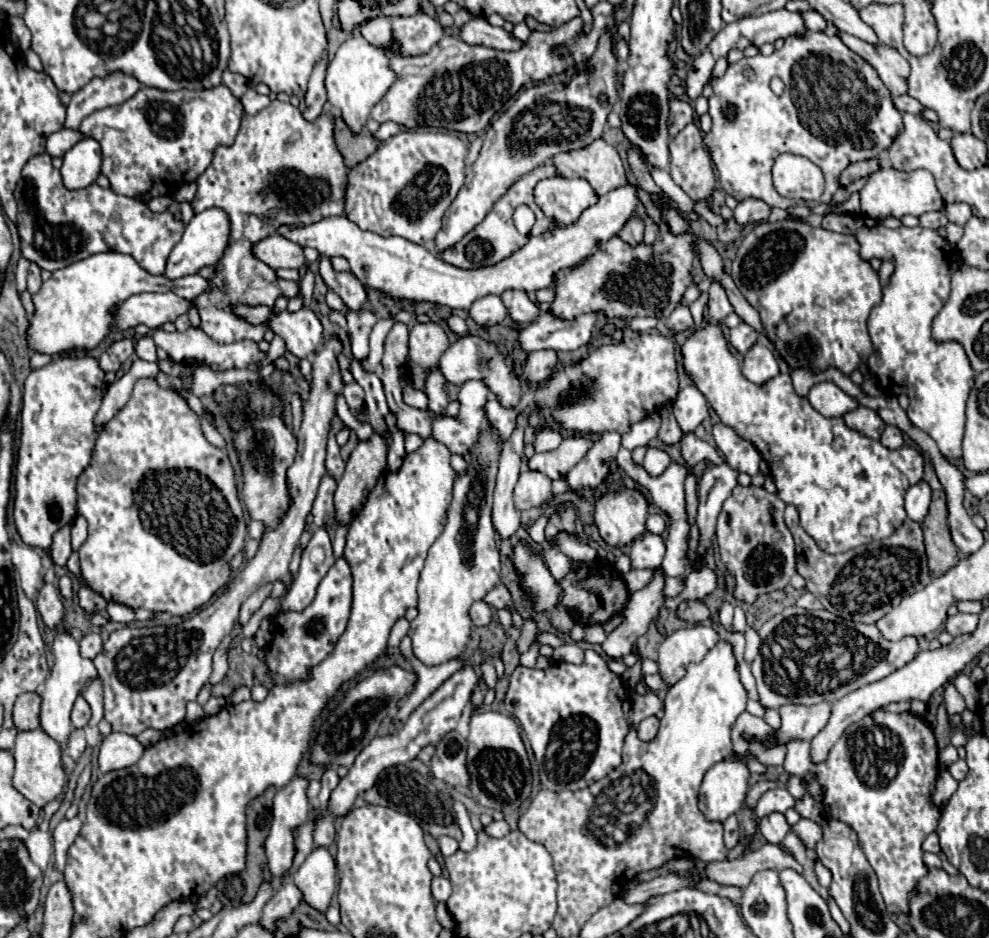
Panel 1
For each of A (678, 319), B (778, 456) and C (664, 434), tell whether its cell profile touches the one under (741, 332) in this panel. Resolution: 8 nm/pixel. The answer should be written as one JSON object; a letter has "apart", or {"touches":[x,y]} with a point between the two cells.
{"A":"apart","B":{"touches":[727,336]},"C":"apart"}

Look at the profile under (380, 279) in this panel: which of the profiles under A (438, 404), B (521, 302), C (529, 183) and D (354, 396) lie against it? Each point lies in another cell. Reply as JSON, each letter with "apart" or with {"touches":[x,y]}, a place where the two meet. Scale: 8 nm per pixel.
{"A":"apart","B":{"touches":[516,289]},"C":{"touches":[498,261]},"D":"apart"}

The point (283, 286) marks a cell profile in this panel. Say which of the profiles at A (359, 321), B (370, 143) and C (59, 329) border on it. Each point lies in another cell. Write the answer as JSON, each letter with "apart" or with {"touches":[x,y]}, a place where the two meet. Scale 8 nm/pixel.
{"A":"apart","B":{"touches":[336,143]},"C":{"touches":[204,291]}}

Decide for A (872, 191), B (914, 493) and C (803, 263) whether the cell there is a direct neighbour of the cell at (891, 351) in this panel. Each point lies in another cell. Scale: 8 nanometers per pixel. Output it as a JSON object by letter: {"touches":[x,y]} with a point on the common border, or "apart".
{"A":{"touches":[870,217]},"B":"apart","C":{"touches":[867,324]}}

